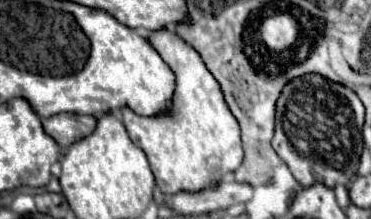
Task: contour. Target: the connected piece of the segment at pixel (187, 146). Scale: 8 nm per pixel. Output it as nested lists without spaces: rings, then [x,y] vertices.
[[[169,28],[151,32],[147,40],[175,74],[171,108],[163,114],[139,116],[131,108],[123,106],[123,124],[133,144],[145,152],[161,192],[197,192],[213,186],[221,180],[221,176],[231,174],[243,162],[239,122],[223,98],[221,84],[213,78],[201,54],[191,44],[183,42]]]

